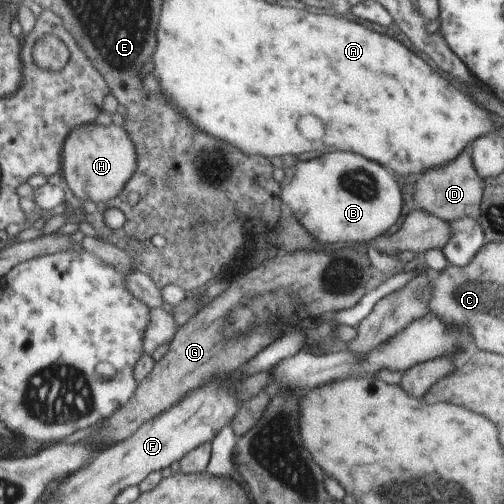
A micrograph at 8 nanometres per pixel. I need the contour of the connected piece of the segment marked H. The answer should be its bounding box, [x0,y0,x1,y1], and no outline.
[63,122,138,201]

